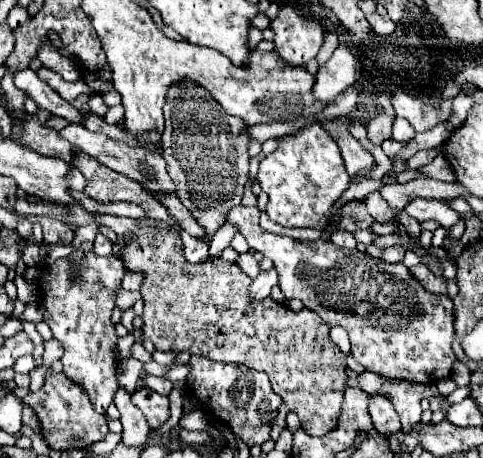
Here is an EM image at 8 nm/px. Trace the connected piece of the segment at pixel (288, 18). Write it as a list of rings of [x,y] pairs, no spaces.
[[[282,7],[270,29],[276,33],[278,55],[290,65],[306,65],[324,43],[324,25],[296,7]]]

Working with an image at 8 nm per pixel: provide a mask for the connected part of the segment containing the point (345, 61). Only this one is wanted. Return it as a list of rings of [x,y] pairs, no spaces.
[[[340,43],[332,57],[318,69],[314,97],[318,101],[336,99],[356,81],[356,57],[346,43]]]

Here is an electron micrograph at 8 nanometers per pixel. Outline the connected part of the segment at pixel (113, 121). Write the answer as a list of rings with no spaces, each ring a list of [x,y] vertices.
[[[122,104],[111,107],[108,109],[107,113],[104,115],[104,120],[111,125],[118,125],[120,120],[124,116],[124,107]]]

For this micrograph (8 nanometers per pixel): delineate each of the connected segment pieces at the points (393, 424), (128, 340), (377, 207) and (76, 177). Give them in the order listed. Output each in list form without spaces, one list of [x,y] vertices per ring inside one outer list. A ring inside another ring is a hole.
[[[374,395],[374,397],[370,397],[368,411],[370,411],[372,423],[374,423],[378,433],[390,435],[390,433],[400,431],[400,417],[398,417],[392,403],[384,396]],[[380,400],[383,402],[380,402]]]
[[[132,333],[128,337],[120,337],[118,339],[118,351],[120,351],[122,359],[130,359],[132,357],[132,353],[130,353],[132,345],[134,345],[134,335]]]
[[[374,191],[374,193],[370,193],[368,197],[366,197],[366,209],[368,209],[368,213],[374,217],[374,221],[376,223],[390,223],[392,219],[394,219],[394,211],[390,209],[390,205],[382,199],[382,195],[378,193],[378,191]]]
[[[72,167],[70,175],[68,175],[68,183],[70,183],[70,187],[74,191],[84,191],[84,187],[86,187],[86,179],[84,179],[84,175],[76,167]]]

